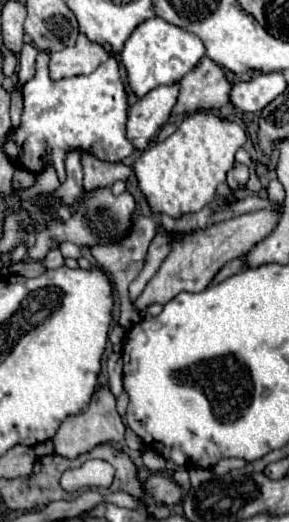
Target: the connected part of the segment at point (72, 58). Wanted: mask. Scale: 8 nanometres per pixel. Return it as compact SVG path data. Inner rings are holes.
M80 33L74 47L52 53L50 77L60 79L60 77L72 77L72 75L88 75L110 55L112 53L106 51L102 45L90 41L84 33Z

